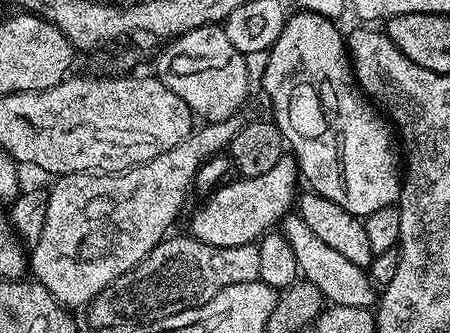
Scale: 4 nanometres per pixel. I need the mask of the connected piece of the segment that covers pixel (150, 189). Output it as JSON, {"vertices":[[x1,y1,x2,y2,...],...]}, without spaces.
{"vertices":[[238,115,226,121,207,121,201,126,203,129,195,128,189,137,172,147,172,151,164,151,164,155,156,155,156,159,124,173,68,173,59,176,55,180,58,182,48,189,50,198,44,231,40,231,40,239,28,253,28,269,33,280,48,287,51,295,71,311,89,305,96,295,100,295,100,291,104,291,104,287,120,279,120,275,132,271,132,267,140,264,154,246,159,245,173,230,170,228,186,201,186,192,198,168,221,149,223,152,243,124,243,118]]}

